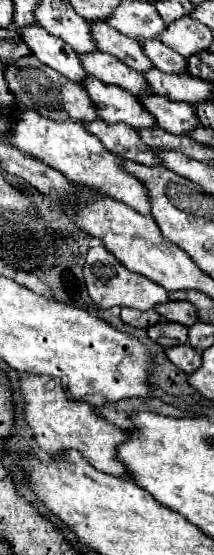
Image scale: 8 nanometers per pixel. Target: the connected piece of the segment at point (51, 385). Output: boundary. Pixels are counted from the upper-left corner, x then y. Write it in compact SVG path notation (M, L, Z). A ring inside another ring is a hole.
M20 374L22 378L22 394L24 394L24 414L26 422L30 424L34 432L36 444L50 456L60 458L66 450L78 450L94 468L116 476L116 478L130 478L128 468L118 458L116 448L128 440L130 432L112 426L108 420L104 420L88 402L74 402L66 396L60 380L50 376L32 376L32 374Z

